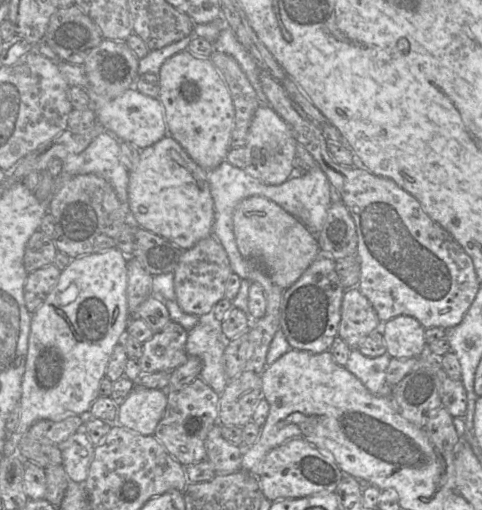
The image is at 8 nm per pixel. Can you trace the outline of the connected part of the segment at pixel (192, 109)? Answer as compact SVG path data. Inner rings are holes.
M188 50L167 59L159 71L159 100L164 107L168 134L186 151L189 157L205 171L217 168L230 151L235 109L228 87L210 57L198 57Z

